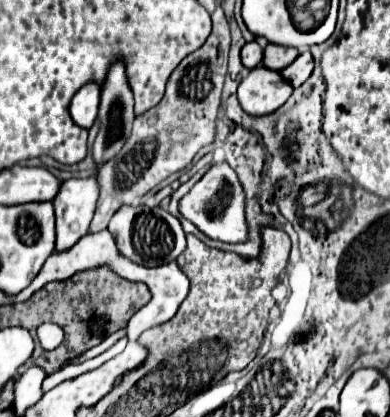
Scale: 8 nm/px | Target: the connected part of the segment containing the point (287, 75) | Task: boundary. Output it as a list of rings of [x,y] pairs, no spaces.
[[[303,52],[303,54],[297,56],[297,60],[295,60],[291,66],[287,66],[287,68],[281,72],[281,76],[283,76],[293,88],[299,88],[299,86],[311,76],[311,72],[313,72],[313,56],[311,56],[311,52]]]

